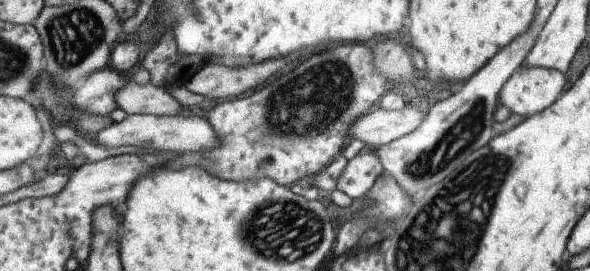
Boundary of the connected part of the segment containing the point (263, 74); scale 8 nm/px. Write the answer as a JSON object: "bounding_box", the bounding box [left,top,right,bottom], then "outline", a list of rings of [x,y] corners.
{"bounding_box":[184,61,281,99],"outline":[[[263,61],[247,67],[241,65],[239,69],[227,69],[225,65],[215,63],[205,64],[184,86],[189,93],[207,99],[229,99],[266,81],[279,67],[281,61]]]}

